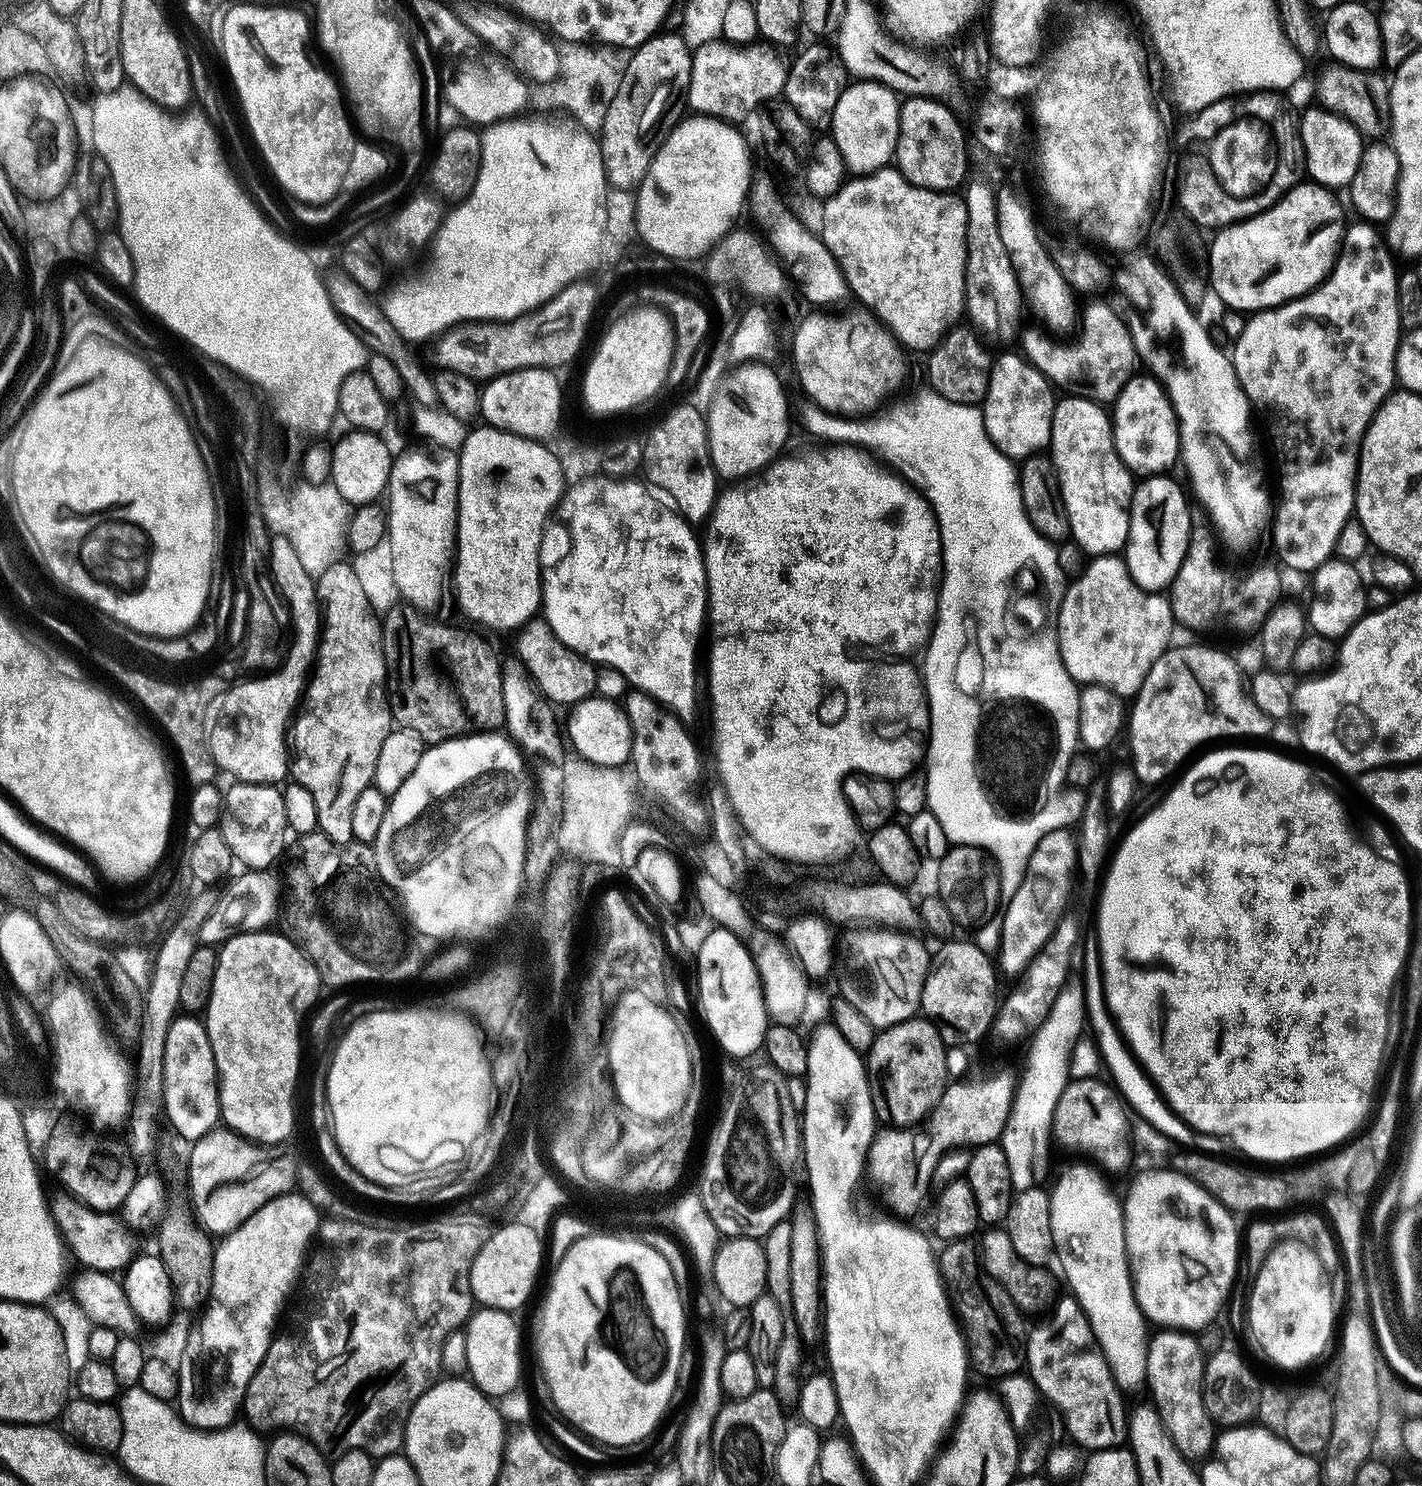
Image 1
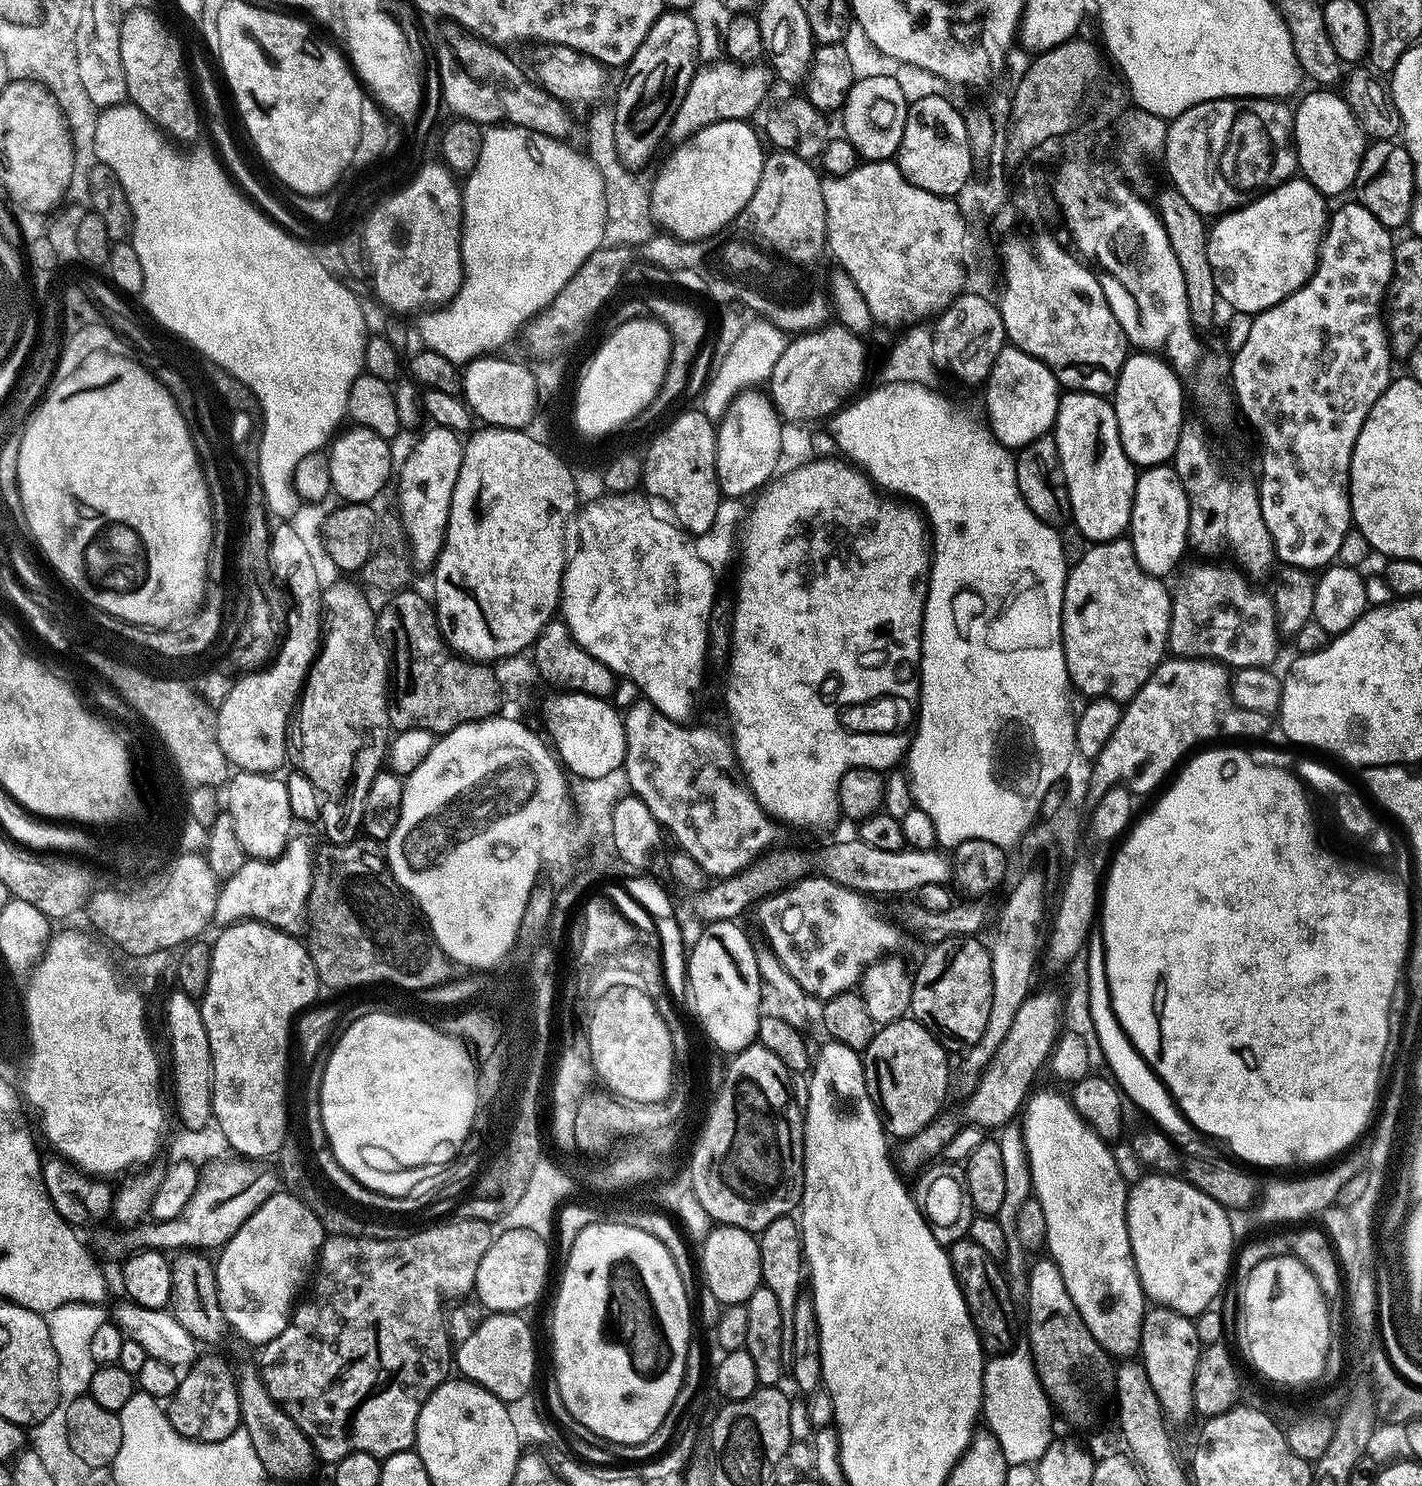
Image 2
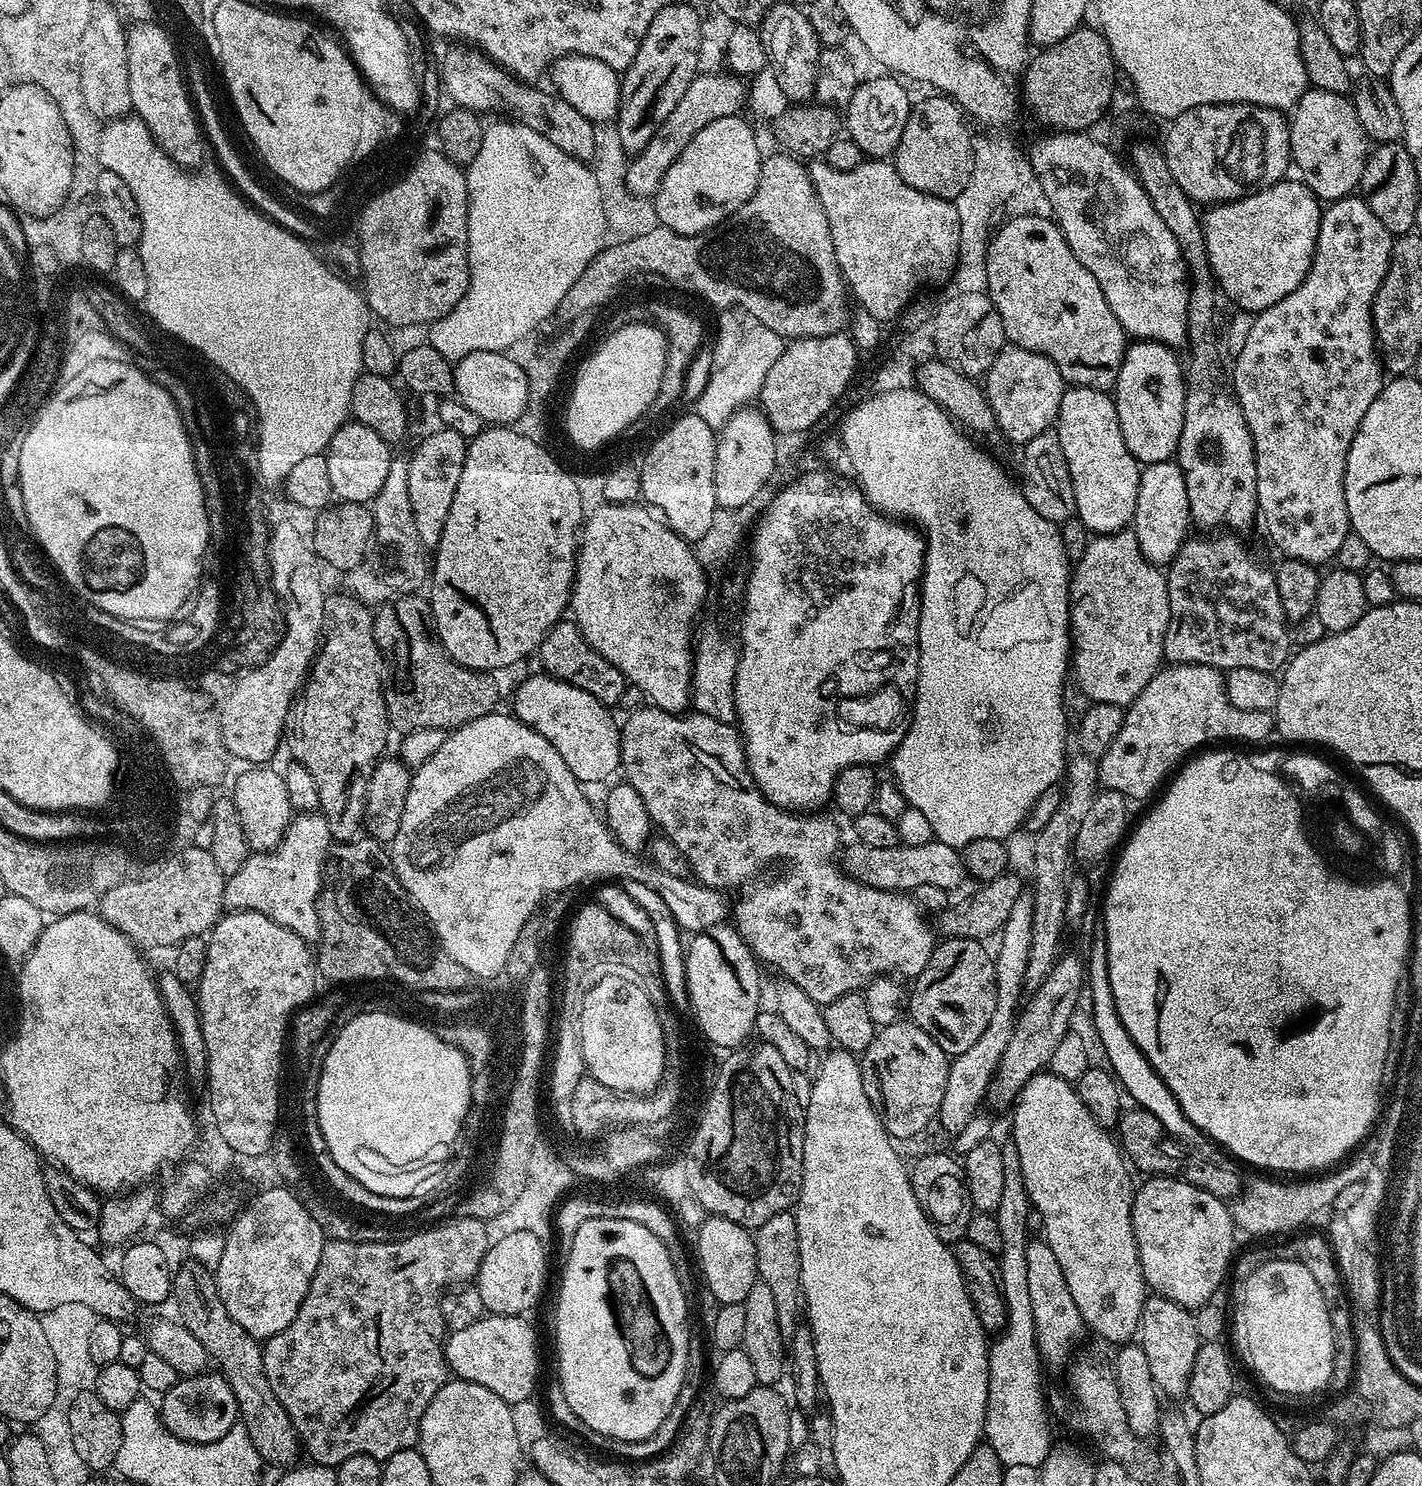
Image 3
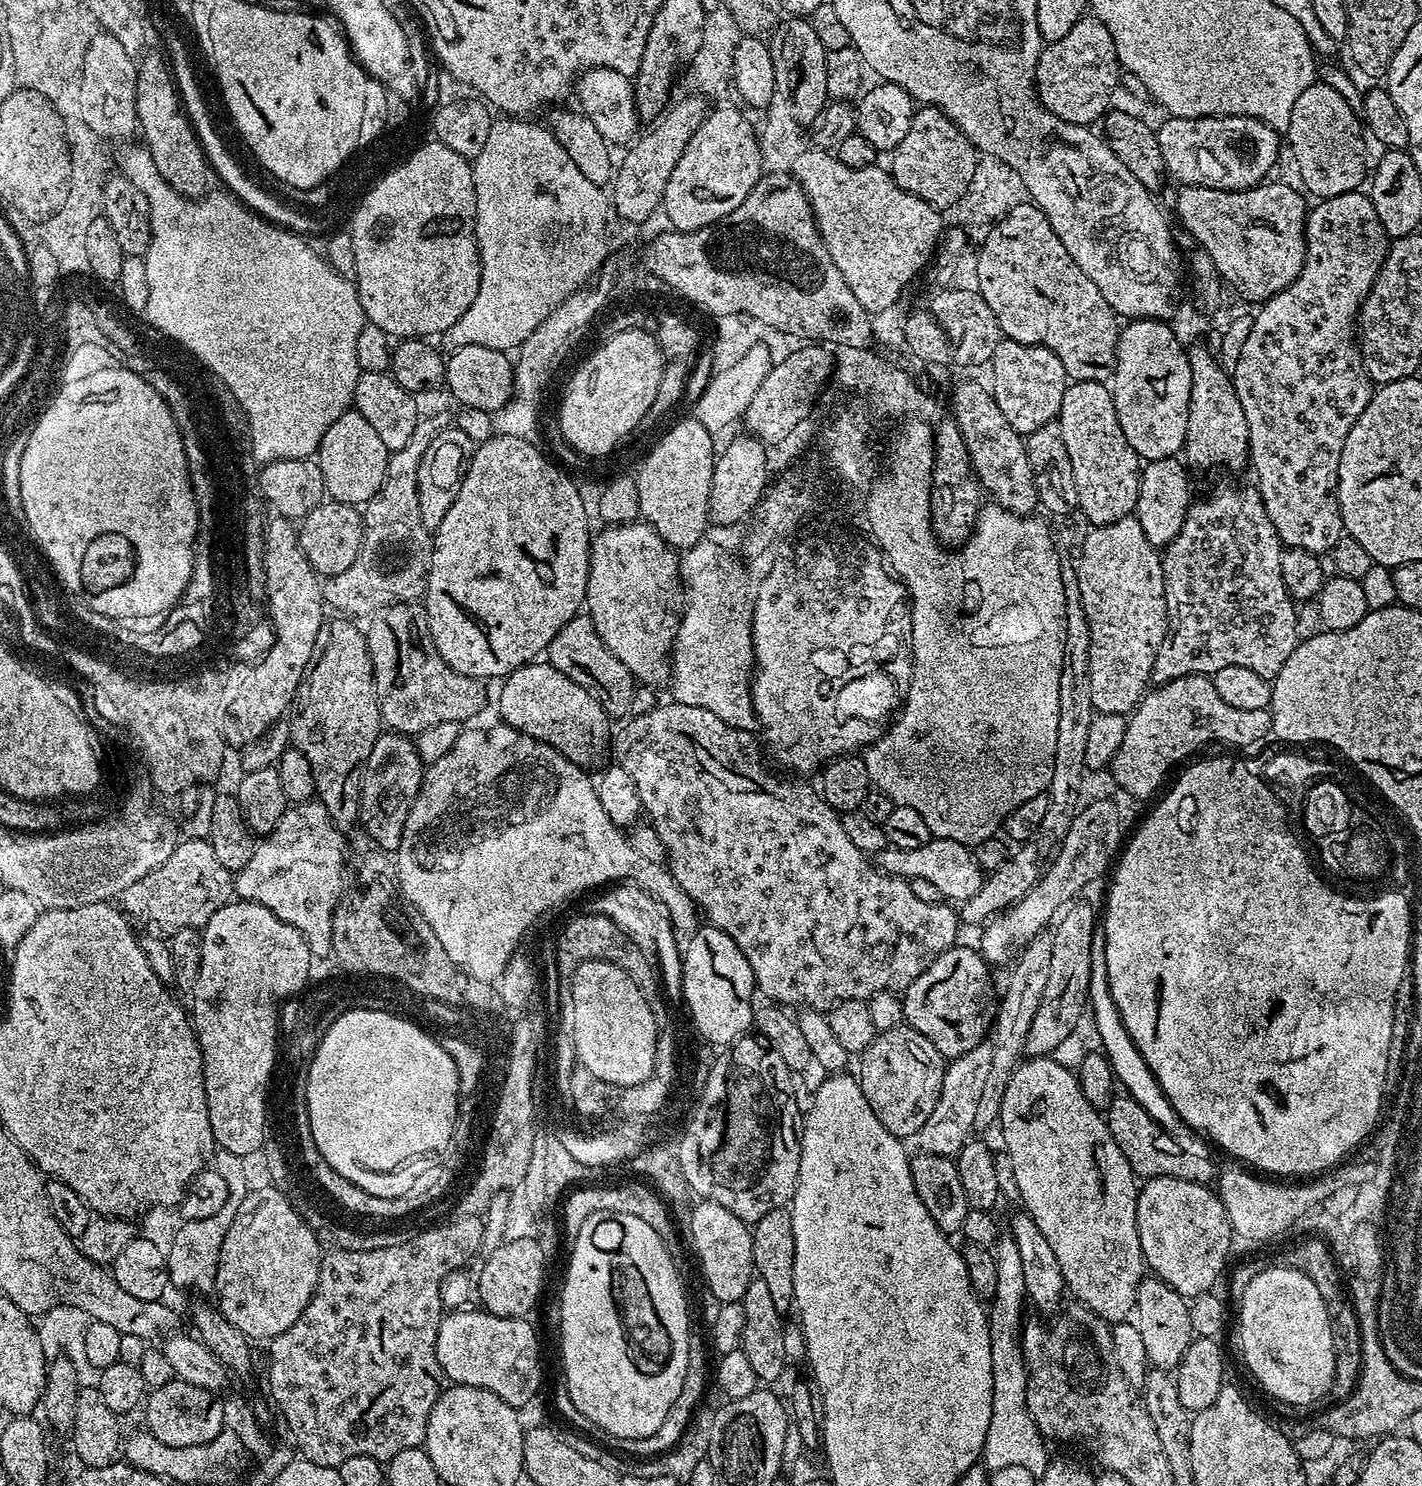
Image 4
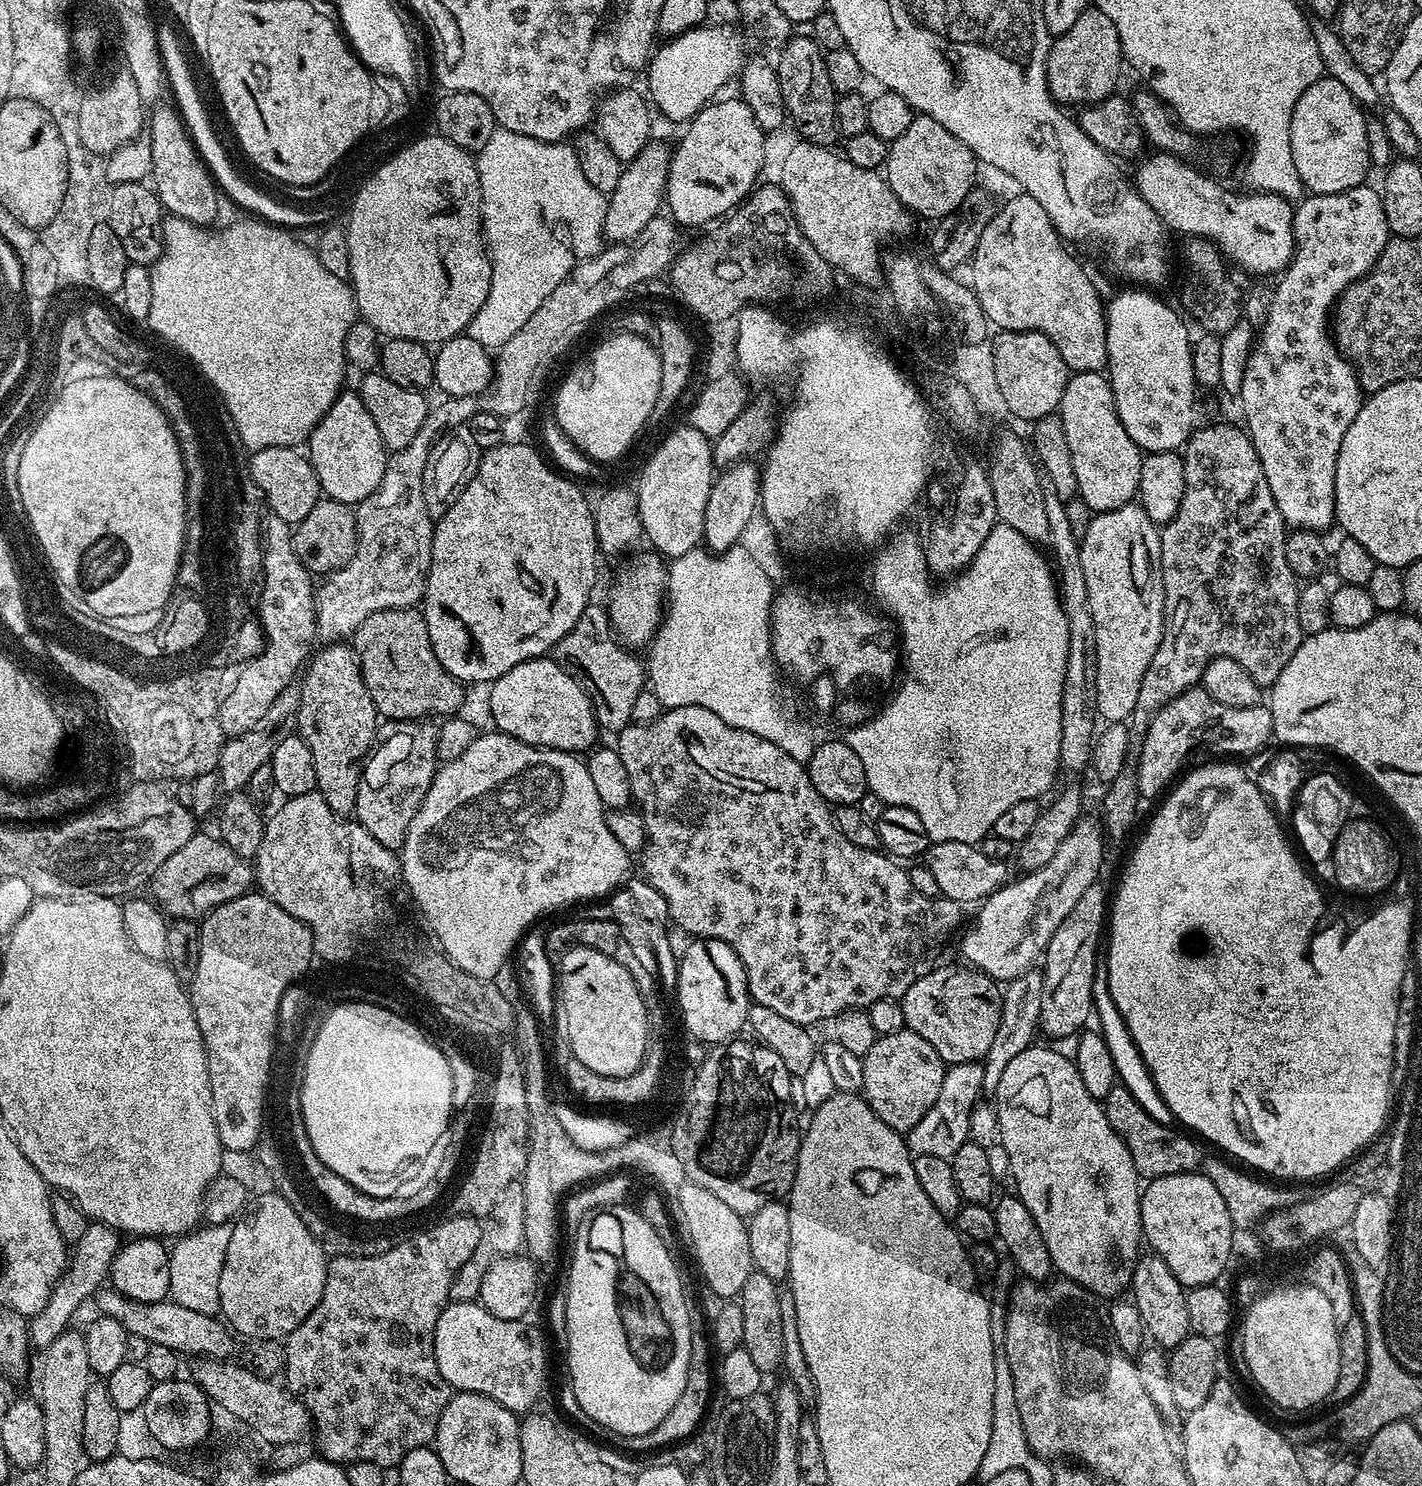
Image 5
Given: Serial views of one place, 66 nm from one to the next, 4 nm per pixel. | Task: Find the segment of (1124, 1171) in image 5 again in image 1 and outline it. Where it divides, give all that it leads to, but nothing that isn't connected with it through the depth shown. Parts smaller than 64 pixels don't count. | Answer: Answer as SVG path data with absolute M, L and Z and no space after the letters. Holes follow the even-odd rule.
M1087 1163L1062 1169L1060 1177L1050 1185L1048 1196L1053 1246L1064 1272L1062 1280L1068 1283L1067 1291L1082 1306L1117 1386L1129 1390L1139 1384L1141 1387L1148 1378L1149 1325L1132 1289L1121 1197L1112 1193L1109 1177L1095 1163Z

